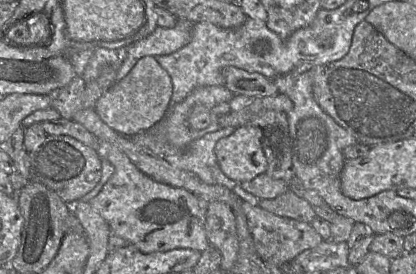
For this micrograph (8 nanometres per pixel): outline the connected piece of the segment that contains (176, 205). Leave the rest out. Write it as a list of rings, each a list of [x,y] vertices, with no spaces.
[[[98,139],[98,155],[107,159],[115,168],[113,175],[99,194],[89,201],[110,228],[110,235],[116,235],[134,245],[143,253],[164,252],[173,249],[194,249],[203,252],[209,245],[205,231],[207,200],[200,199],[184,188],[158,182],[139,170],[118,147]]]

